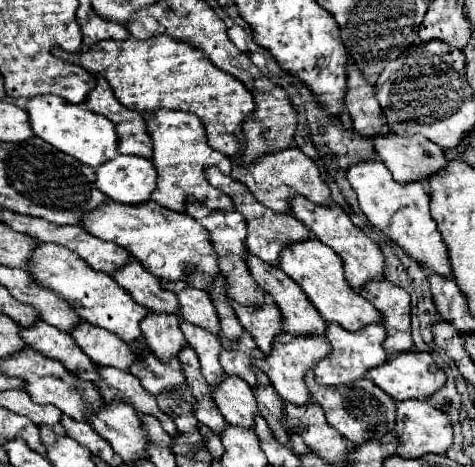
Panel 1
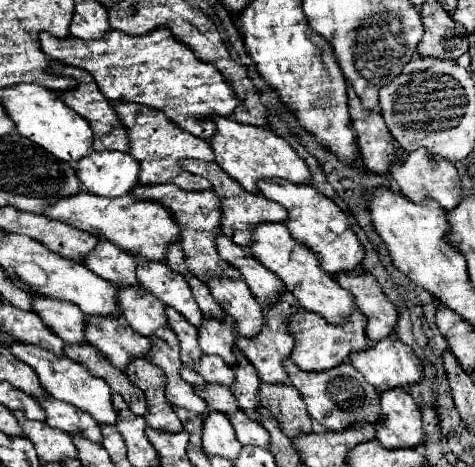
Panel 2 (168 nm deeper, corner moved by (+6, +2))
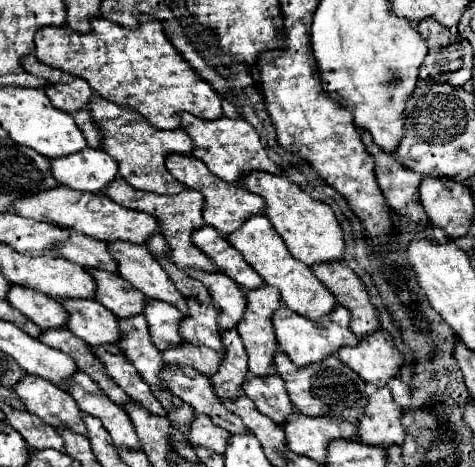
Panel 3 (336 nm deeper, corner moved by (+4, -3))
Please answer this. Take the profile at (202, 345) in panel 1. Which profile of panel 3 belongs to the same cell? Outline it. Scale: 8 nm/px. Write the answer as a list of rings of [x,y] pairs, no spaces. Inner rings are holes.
[[[150,300],[146,306],[146,320],[150,324],[150,332],[154,336],[154,344],[158,344],[158,350],[168,350],[168,348],[178,348],[182,346],[182,336],[180,336],[180,326],[182,326],[182,312],[174,308],[172,304]]]

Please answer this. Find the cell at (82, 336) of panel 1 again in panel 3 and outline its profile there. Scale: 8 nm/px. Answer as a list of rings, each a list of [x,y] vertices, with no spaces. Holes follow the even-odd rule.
[[[12,286],[8,302],[42,330],[68,326],[70,314],[66,312],[66,308],[60,302],[42,296],[40,292],[30,292],[30,288],[22,288],[22,286]]]

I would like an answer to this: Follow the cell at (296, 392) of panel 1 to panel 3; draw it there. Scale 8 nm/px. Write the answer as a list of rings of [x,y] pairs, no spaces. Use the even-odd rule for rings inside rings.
[[[260,288],[258,292],[246,292],[246,302],[250,308],[246,308],[246,318],[242,318],[242,324],[238,324],[238,334],[244,342],[246,354],[248,354],[248,370],[254,376],[268,376],[274,374],[274,356],[278,354],[280,346],[276,342],[274,326],[272,326],[272,314],[280,308],[280,292],[276,288]]]

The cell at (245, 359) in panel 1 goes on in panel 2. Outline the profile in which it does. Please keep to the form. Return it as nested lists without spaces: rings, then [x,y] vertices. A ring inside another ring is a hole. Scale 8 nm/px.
[[[228,315],[224,319],[204,319],[202,327],[198,329],[200,349],[204,353],[220,355],[228,365],[236,365],[236,357],[232,351],[234,341],[236,341],[234,321]]]

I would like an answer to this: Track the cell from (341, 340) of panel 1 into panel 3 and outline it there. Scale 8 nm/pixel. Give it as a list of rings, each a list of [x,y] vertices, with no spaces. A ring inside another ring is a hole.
[[[282,306],[274,312],[272,316],[274,322],[274,330],[276,330],[276,340],[280,344],[280,350],[288,354],[288,358],[296,364],[296,366],[308,366],[314,362],[322,362],[328,356],[334,356],[342,346],[358,346],[360,338],[354,336],[354,332],[350,330],[350,312],[342,306],[336,308],[334,314],[326,316],[326,320],[306,320],[302,316],[298,316],[296,312],[290,312],[290,308]],[[344,314],[346,316],[340,316]]]

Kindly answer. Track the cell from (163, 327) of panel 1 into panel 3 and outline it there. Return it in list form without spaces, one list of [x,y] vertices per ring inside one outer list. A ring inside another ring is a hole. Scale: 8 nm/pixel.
[[[88,270],[96,284],[98,284],[98,302],[110,308],[114,316],[128,320],[138,314],[144,314],[146,308],[146,296],[138,292],[134,286],[130,286],[122,276],[102,272],[102,270]]]

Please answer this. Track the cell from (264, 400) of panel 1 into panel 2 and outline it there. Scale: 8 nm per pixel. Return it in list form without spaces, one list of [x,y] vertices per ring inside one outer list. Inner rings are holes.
[[[235,347],[235,355],[237,358],[236,367],[234,367],[234,383],[230,387],[236,403],[240,405],[242,411],[246,411],[246,415],[250,419],[258,421],[258,387],[260,387],[260,377],[256,375],[256,369],[252,367],[244,354]]]

